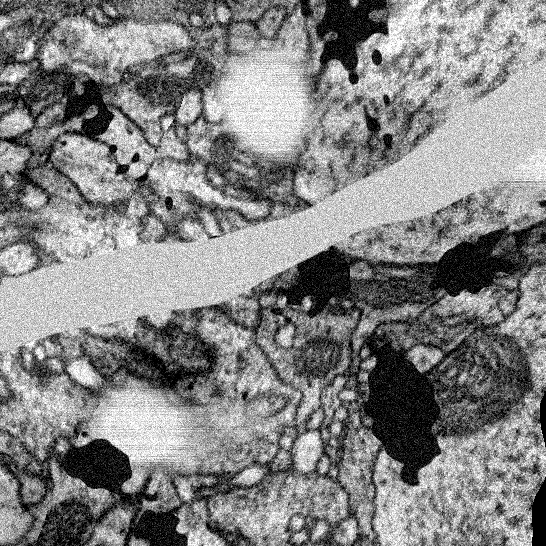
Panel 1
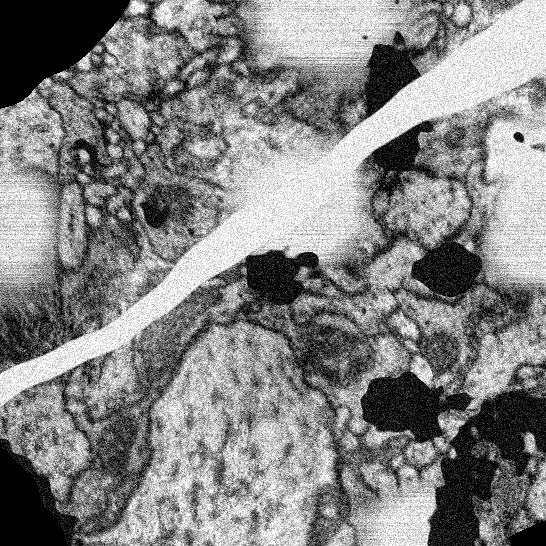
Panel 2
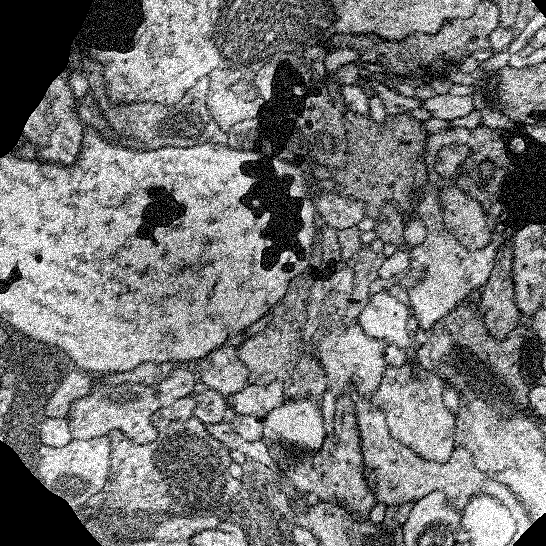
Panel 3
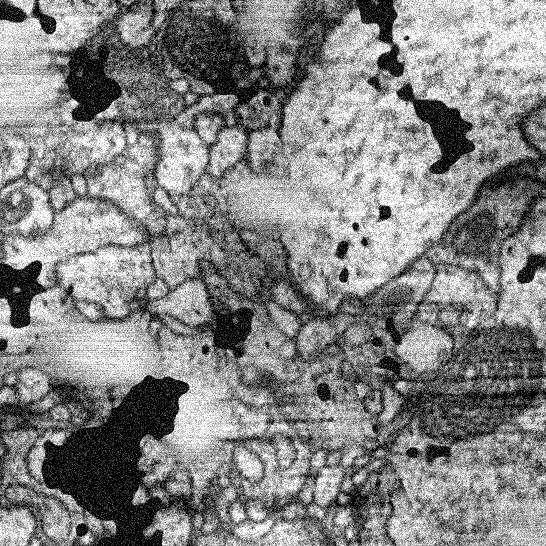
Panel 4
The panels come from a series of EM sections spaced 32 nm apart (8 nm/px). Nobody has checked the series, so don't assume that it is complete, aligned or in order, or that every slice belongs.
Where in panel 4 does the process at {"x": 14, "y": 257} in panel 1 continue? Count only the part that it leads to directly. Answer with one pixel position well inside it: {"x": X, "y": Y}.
{"x": 34, "y": 384}

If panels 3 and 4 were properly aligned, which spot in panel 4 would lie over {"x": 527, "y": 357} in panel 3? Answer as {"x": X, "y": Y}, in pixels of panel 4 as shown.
{"x": 82, "y": 400}

